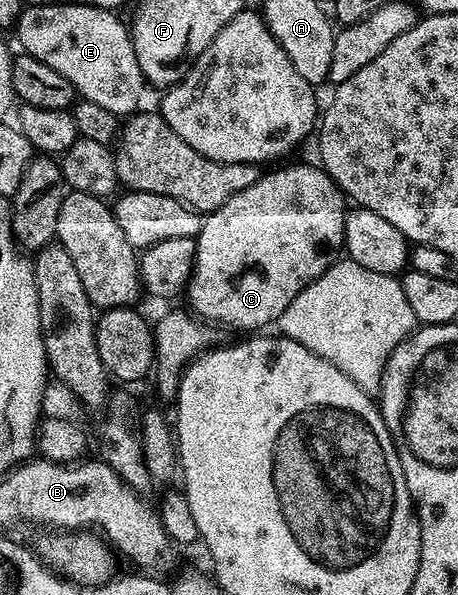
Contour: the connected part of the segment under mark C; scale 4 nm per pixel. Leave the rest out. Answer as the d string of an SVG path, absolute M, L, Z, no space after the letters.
M320 165L285 166L282 170L271 171L270 174L262 173L255 184L251 184L247 188L243 188L243 192L231 196L231 200L224 202L218 210L212 211L204 219L201 232L196 237L197 264L194 267L194 275L187 287L187 299L189 298L190 302L188 305L190 307L195 306L198 310L196 310L198 315L210 314L211 317L218 318L221 322L231 322L235 326L243 326L247 330L253 330L249 332L260 331L257 330L260 326L272 327L276 323L277 318L283 316L283 308L287 308L287 304L291 304L291 300L295 300L295 296L299 296L299 292L303 292L303 288L307 288L307 284L311 284L319 276L323 276L323 272L327 272L338 255L342 253L345 244L347 219L345 202L347 203L345 191L337 185L336 180Z

